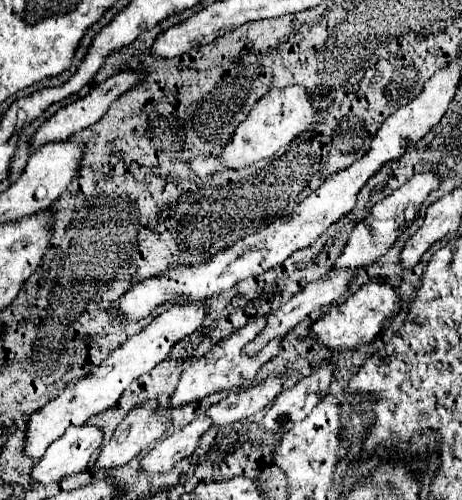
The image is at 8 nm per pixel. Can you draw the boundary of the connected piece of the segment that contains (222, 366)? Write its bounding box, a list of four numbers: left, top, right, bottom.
[171,317,281,407]

